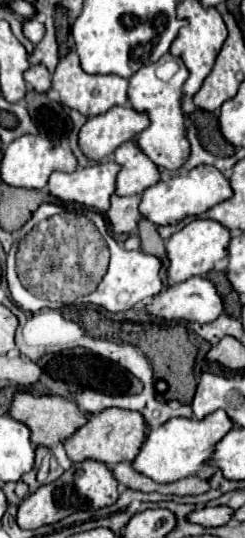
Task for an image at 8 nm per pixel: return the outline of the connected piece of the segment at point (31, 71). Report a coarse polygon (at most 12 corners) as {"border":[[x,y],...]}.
{"border":[[31,65],[25,81],[37,91],[51,89],[51,75],[43,65]]}

